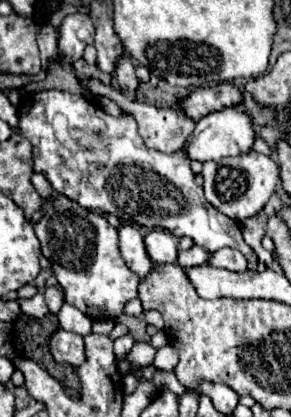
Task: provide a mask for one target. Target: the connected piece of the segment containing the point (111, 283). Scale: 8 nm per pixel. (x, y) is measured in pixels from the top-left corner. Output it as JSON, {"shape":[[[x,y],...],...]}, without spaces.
{"shape":[[[66,196],[44,200],[44,218],[34,224],[42,254],[50,260],[52,272],[64,290],[66,302],[80,308],[92,320],[116,318],[124,304],[138,298],[138,276],[124,264],[118,248],[118,232],[102,214],[88,212]]]}

